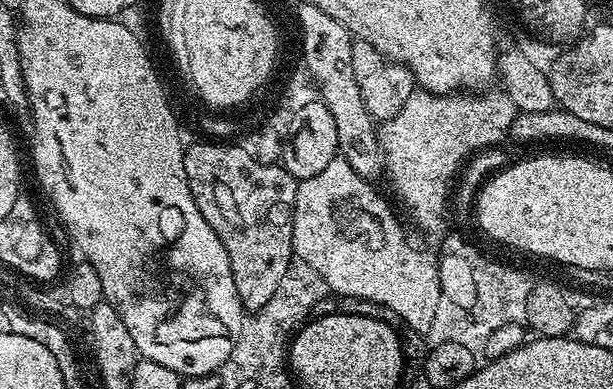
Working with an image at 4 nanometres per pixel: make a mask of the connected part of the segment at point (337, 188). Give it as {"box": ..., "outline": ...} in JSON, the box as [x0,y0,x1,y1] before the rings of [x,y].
{"box":[294,155,440,335],"outline":[[[341,155],[334,157],[320,175],[312,175],[312,179],[304,179],[298,182],[296,191],[296,203],[294,204],[294,257],[303,265],[311,265],[316,271],[325,274],[326,282],[331,294],[343,293],[346,297],[359,297],[362,301],[375,301],[378,305],[383,305],[386,309],[391,309],[396,316],[402,317],[402,321],[410,329],[422,335],[429,334],[432,327],[432,319],[436,315],[436,303],[440,303],[440,279],[438,278],[438,267],[435,258],[430,258],[428,254],[421,253],[418,249],[413,249],[406,242],[406,237],[402,234],[402,229],[398,226],[398,221],[394,218],[394,213],[390,210],[390,205],[373,189],[371,182],[365,177],[356,175],[349,163]]]}

